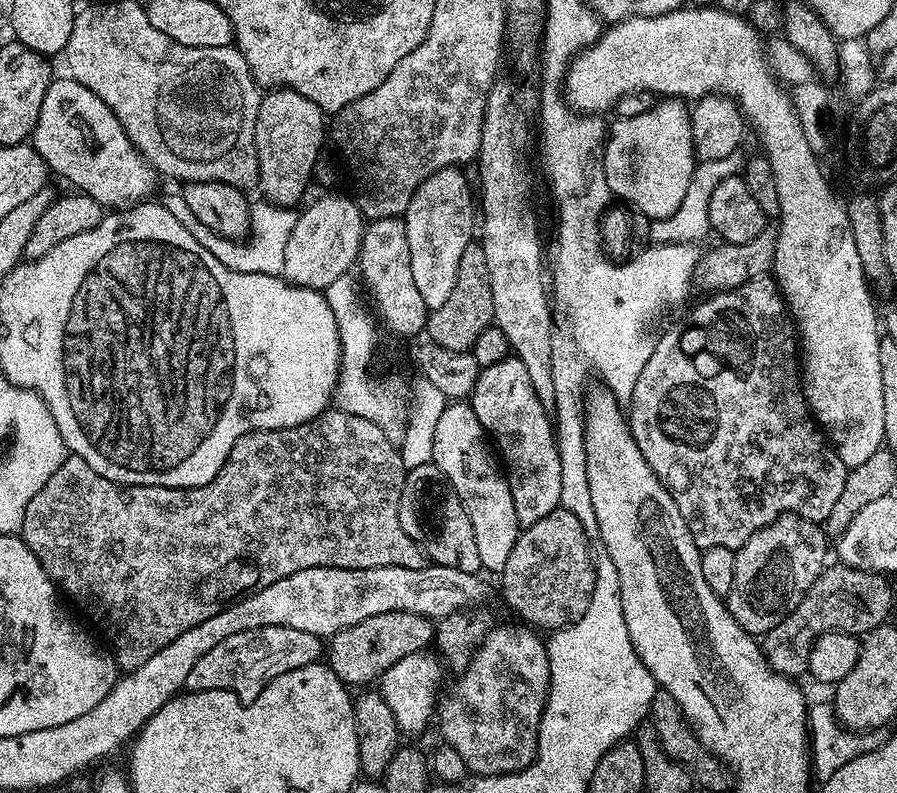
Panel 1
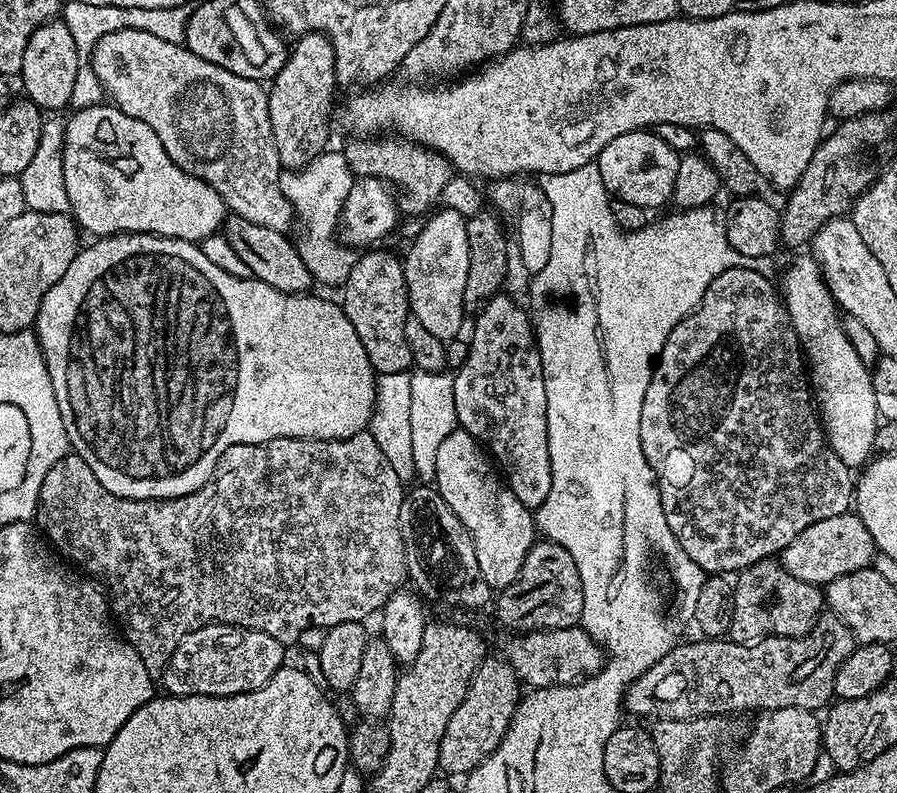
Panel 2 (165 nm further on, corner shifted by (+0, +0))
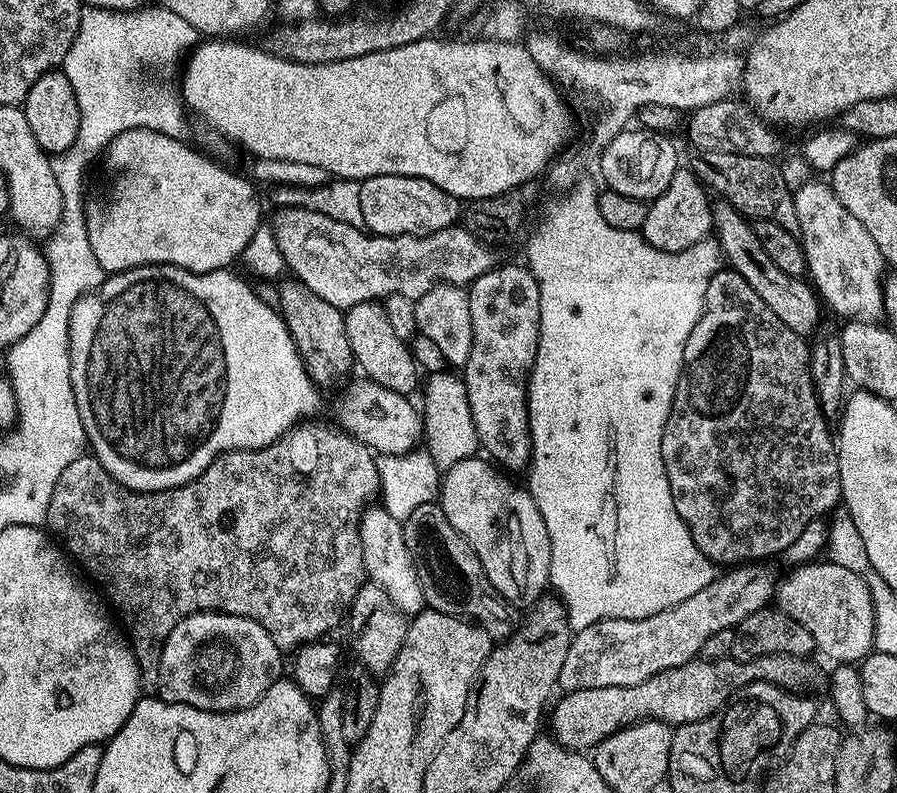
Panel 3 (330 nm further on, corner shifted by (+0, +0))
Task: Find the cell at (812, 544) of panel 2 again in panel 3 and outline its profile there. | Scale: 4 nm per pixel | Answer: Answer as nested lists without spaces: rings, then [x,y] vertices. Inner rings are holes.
[[[745,562],[721,571],[710,586],[702,586],[698,594],[690,594],[686,602],[670,606],[658,614],[646,618],[627,620],[594,620],[583,625],[570,642],[558,684],[564,692],[583,688],[605,688],[606,686],[638,686],[662,670],[682,666],[697,659],[702,642],[718,630],[736,628],[750,614],[765,607],[773,599],[778,583],[777,577],[768,573],[764,562]]]

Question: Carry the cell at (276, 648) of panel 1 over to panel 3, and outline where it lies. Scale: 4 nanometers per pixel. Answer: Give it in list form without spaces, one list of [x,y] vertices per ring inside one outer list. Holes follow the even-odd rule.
[[[195,612],[193,616],[178,622],[166,638],[158,670],[159,699],[207,712],[236,712],[240,708],[248,708],[258,702],[258,698],[262,698],[262,694],[266,694],[269,686],[278,679],[276,667],[280,664],[280,656],[282,650],[274,638],[258,626],[258,622],[225,612]]]

